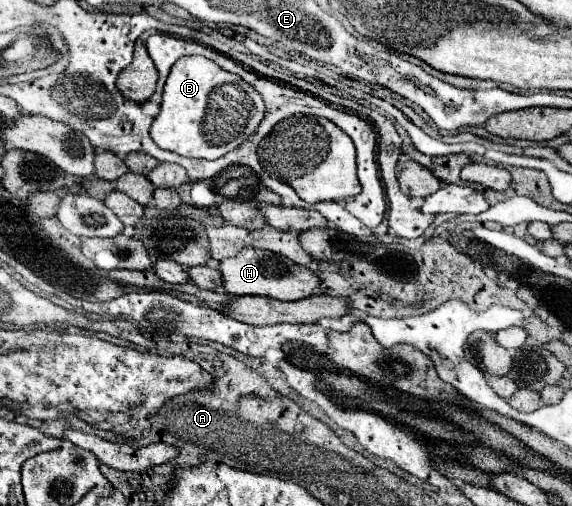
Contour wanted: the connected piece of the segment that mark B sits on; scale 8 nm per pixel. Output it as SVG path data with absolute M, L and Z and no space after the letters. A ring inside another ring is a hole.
M180 57L180 61L172 65L170 75L166 79L162 107L152 123L150 137L160 149L168 149L184 157L218 159L240 147L246 137L252 137L256 133L260 121L264 119L264 111L266 105L260 93L250 83L244 85L244 79L240 79L238 75L224 71L220 65L206 57ZM220 85L240 85L240 89L248 93L248 125L244 125L244 137L240 137L240 141L232 141L232 145L212 145L212 141L208 141L208 129L204 129L204 117L208 117L208 101L212 101L212 93L216 93Z

